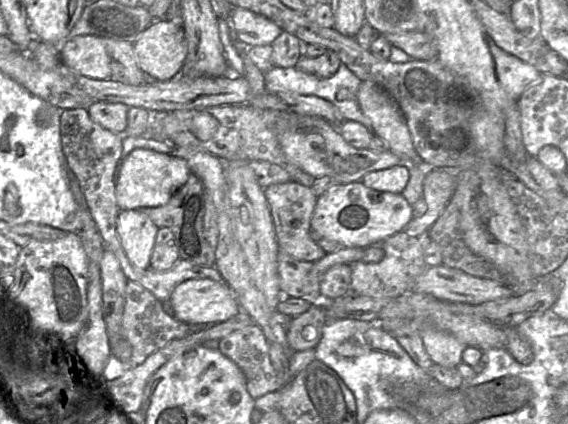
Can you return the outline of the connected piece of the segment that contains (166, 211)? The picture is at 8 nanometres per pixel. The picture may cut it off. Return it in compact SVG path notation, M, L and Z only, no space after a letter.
M191 172L187 182L165 205L138 210L142 210L158 228L171 229L176 239L180 259L201 266L215 266L216 249L209 244L204 235L204 186L195 173Z

